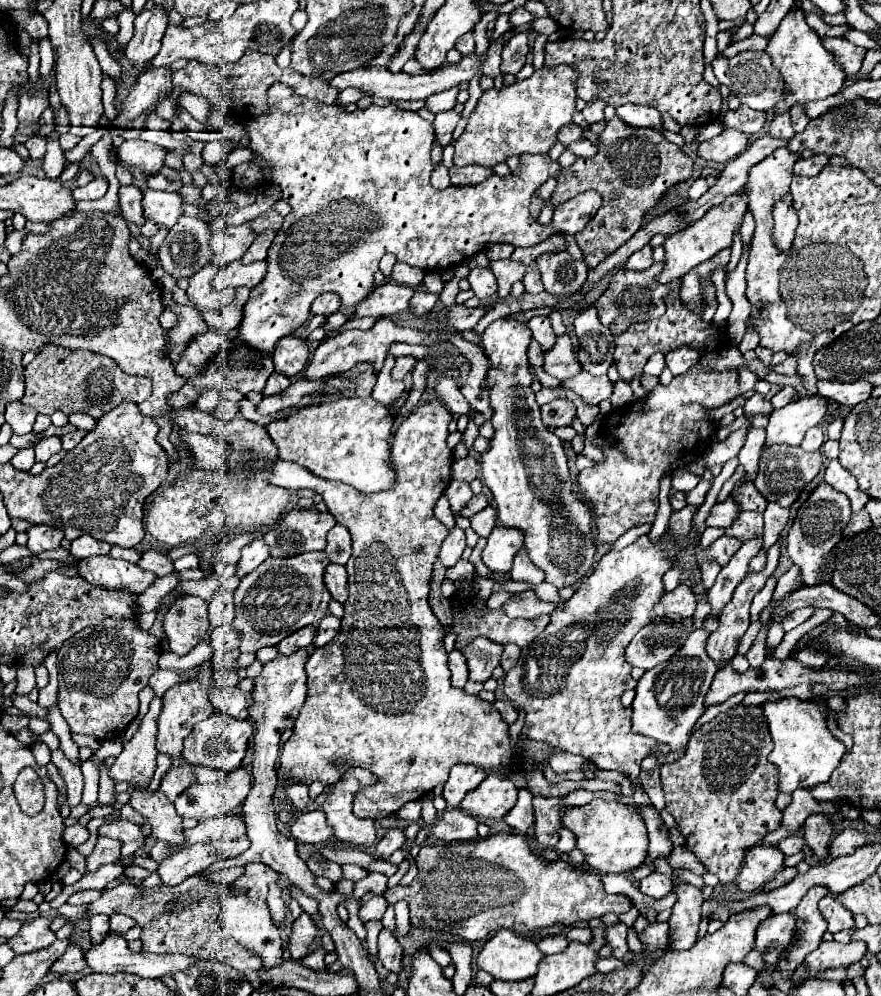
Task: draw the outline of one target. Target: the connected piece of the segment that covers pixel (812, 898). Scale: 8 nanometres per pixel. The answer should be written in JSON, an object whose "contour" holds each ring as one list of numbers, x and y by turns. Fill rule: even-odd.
{"contour":[[813,886,803,896,803,900,799,902,799,906,791,912,799,920,797,922,799,938,797,938,797,942,793,946,787,948,787,954,777,964,785,980,789,980,791,974,793,974,793,970,805,960,805,956,819,946,821,936,827,930,827,922,825,922,825,918,817,910,817,902,823,896,827,896,827,894,829,894,829,890,825,886]]}

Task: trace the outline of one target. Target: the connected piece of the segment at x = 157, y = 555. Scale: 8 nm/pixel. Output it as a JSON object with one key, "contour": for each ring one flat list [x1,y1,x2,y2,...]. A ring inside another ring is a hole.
{"contour":[[145,550,141,560,137,562,137,566,141,570,149,570,149,572,153,572,157,576,165,576,165,574,169,574,173,570,173,562,159,550]]}

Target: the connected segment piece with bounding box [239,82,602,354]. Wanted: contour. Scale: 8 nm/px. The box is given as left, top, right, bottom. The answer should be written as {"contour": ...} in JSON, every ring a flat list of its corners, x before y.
{"contour":[[275,82,271,88,269,88,269,112,245,122,245,130,247,130,247,136,249,136,249,148,255,152,255,158,253,162,263,170,263,176,267,182,271,184,277,184,279,190,281,190,281,198,285,202,289,202,291,206,291,212,283,218,283,226,281,230,277,230,277,236,269,248,269,254,267,254,267,274,263,278,263,282,259,282,257,286,251,288,251,296,249,296,249,302,245,304,245,310,243,310,243,322,241,322,241,332,239,332,239,340,247,342,249,346,257,348,257,350,263,350,267,354,273,354,275,350,275,344,297,332,307,320,309,320,309,308,311,308,311,302,319,296,319,294,325,294,325,292,333,292,333,294,339,294,341,296,341,304,343,306,357,306,359,302,363,302,369,292,373,290,373,274,379,266,379,260,385,252,389,254,395,254,395,258,399,262,405,262,409,266,415,266,415,268,421,268,421,270,431,270,431,272,441,272,441,270,449,270,451,266,457,266,461,264,463,260,471,258,473,254,477,252,483,252,485,246,489,244,497,244,497,242,505,242,505,244,511,244,511,246,535,246,543,240,547,240,549,236,553,234,571,234,575,236,577,232,581,232,587,222,593,218,602,204,602,198,600,194,595,190,588,190,585,194,577,194,575,198,559,204,555,208,555,216,549,224,539,224,537,220,531,218,529,214,529,198,531,194,541,186,545,184,549,178,557,178,561,174,561,164,557,164,555,160,549,160,547,154,525,154,523,156,523,166,521,166,521,174,519,176,511,176,511,178,499,178,497,174,493,174,491,178,483,180,481,184,477,186,449,186,445,190,435,190,429,182,429,176,432,172,432,161,431,151,433,148,435,133,433,124,427,122,427,120,417,120,417,114,415,112,407,112,407,110,401,110,397,108,395,104,389,104,389,106,375,106,371,104,367,110,355,110,355,112,345,112,341,106,329,106,329,104,321,104,317,100,309,100,309,98,301,98,297,96,289,86,281,84,281,82]]}

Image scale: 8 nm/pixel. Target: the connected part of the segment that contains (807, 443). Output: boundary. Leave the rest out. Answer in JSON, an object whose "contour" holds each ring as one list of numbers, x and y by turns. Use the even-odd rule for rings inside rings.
{"contour":[[815,426,815,428,807,430,807,434,805,434,803,442,801,442,801,448,803,448,803,450,809,450,809,452,813,452,813,450,821,450,823,442,825,442,823,430,821,430,819,426]]}

